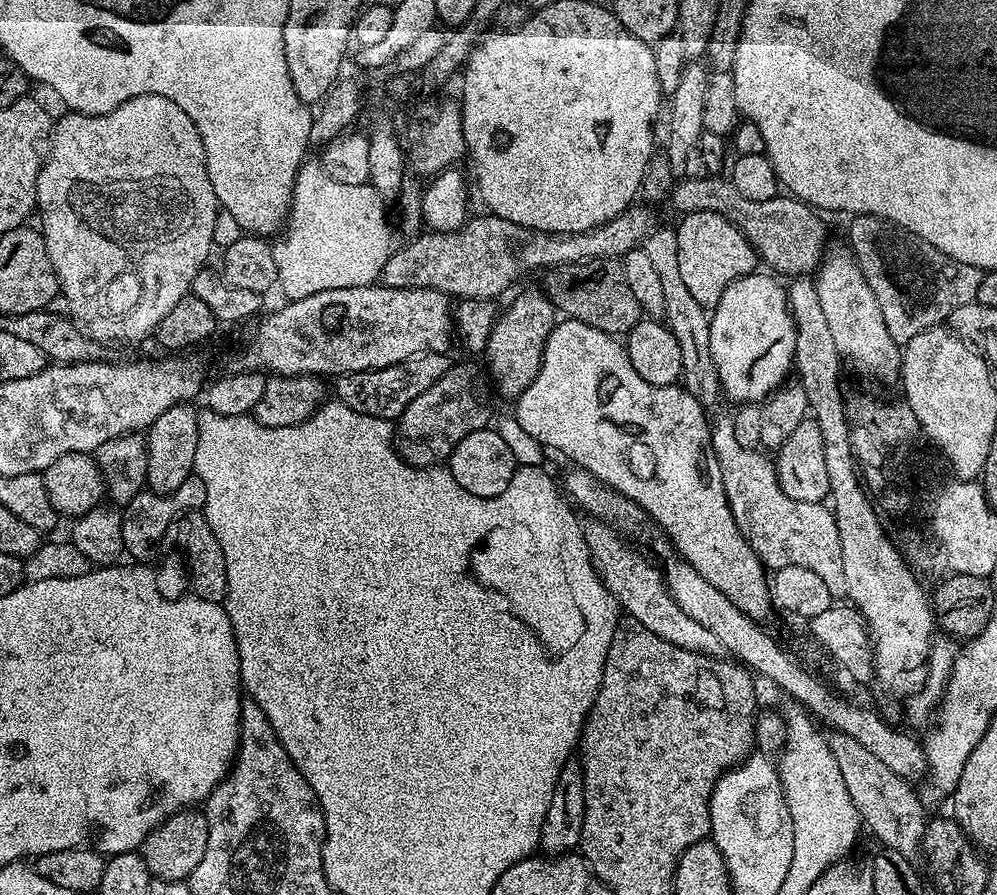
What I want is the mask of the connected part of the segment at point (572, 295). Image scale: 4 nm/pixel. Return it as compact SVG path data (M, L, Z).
M583 260L580 264L563 264L547 269L542 279L542 291L557 313L594 326L608 336L623 337L642 319L638 298L634 298L630 285L626 283L624 265L616 260Z

